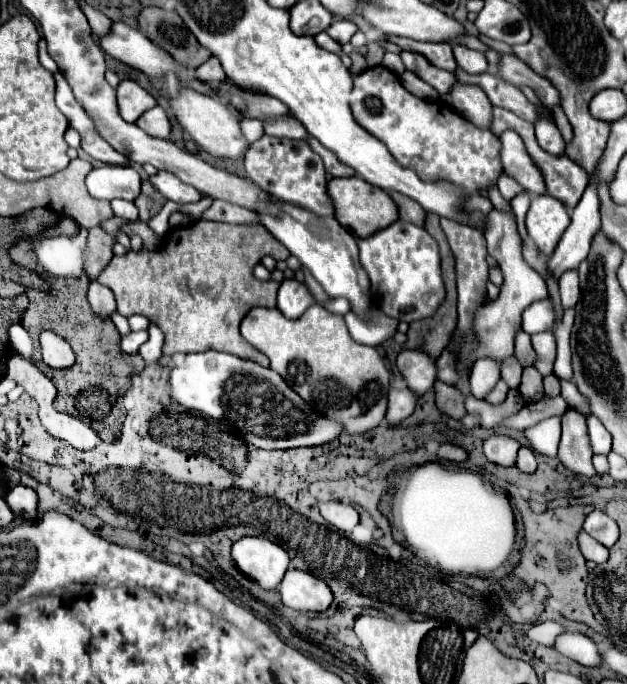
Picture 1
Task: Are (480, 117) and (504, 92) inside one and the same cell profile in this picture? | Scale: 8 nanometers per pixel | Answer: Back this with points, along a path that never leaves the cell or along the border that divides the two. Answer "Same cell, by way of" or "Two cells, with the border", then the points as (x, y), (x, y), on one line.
Two cells, with the border (457, 81), (459, 83), (462, 83), (463, 85), (469, 84), (480, 87), (487, 94), (487, 97), (489, 97), (491, 103), (495, 107)

